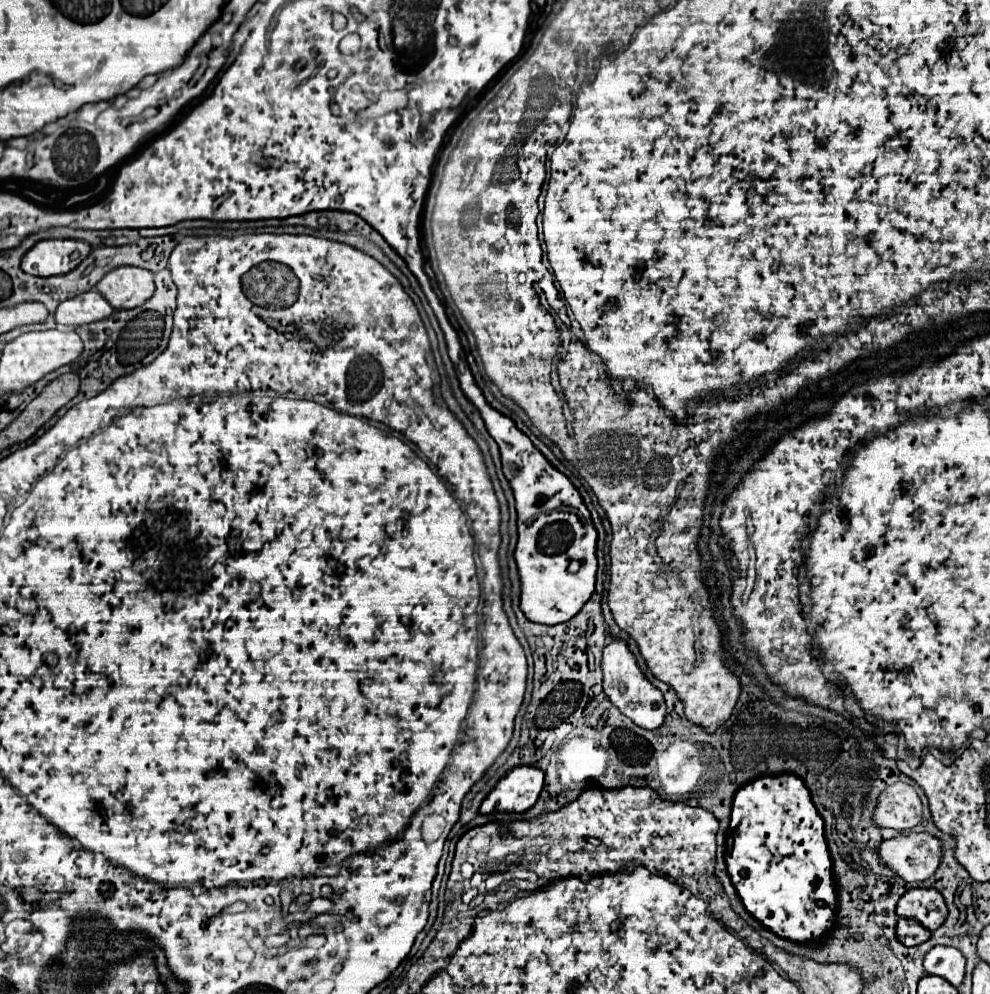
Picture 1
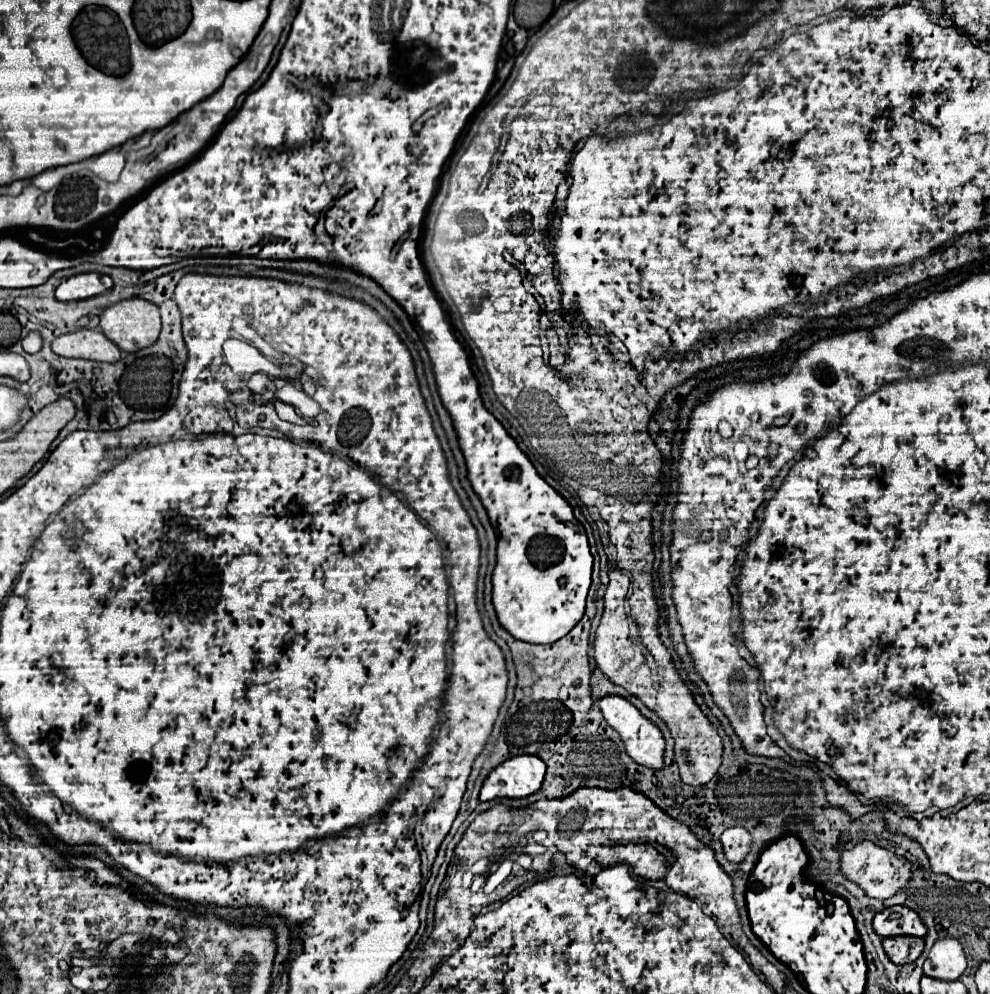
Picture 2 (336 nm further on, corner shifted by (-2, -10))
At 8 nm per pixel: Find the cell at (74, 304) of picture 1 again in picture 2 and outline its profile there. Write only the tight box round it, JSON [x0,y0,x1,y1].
[52,329,120,363]

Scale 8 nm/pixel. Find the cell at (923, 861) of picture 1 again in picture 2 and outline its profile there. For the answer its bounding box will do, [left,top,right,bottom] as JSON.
[840,841,912,899]

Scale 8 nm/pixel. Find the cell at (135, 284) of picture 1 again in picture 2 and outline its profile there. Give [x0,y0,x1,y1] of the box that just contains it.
[100,297,160,351]

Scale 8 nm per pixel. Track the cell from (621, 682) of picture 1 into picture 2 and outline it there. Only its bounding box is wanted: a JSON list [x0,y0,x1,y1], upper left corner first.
[598,695,666,769]

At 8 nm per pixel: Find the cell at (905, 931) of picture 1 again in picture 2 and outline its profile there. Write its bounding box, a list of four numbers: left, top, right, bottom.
[884,937,924,965]

